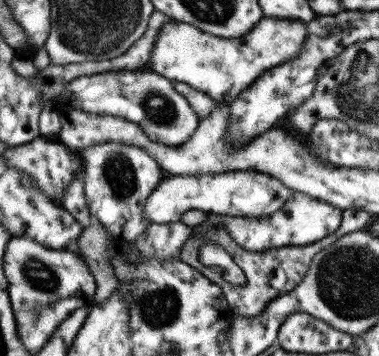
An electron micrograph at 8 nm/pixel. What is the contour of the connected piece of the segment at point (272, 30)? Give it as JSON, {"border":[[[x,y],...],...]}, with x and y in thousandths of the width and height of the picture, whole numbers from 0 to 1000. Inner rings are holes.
{"border":[[[694,48],[662,87],[615,110],[557,98],[499,65],[451,59],[420,76],[391,194],[456,233],[480,230],[544,261],[575,289],[607,292],[689,211],[786,160],[805,104],[810,67],[763,53]]]}

